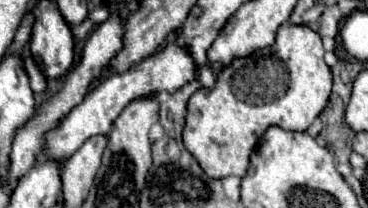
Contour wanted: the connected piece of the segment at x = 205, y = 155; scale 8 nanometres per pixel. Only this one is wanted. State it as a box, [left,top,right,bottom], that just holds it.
[183,24,331,178]

